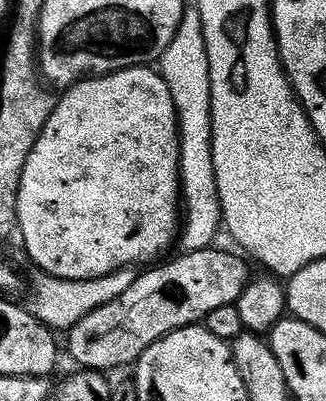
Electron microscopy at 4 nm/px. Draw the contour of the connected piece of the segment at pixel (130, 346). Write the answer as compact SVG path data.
M195 249L182 251L173 260L159 266L148 267L145 272L140 271L132 284L121 292L115 300L95 308L88 315L83 316L77 324L66 331L67 350L76 361L75 364L84 370L111 372L114 366L134 365L145 348L155 343L161 336L175 331L177 328L192 326L200 323L202 318L213 308L221 308L221 304L233 304L237 296L245 288L249 271L248 263L238 253L230 254L227 250Z

